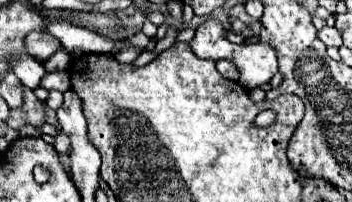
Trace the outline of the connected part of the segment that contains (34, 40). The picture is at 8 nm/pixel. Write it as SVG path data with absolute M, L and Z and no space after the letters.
M33 31L25 37L25 49L39 63L43 63L45 59L49 59L59 49L59 39L49 35L49 33L43 33L43 31Z

